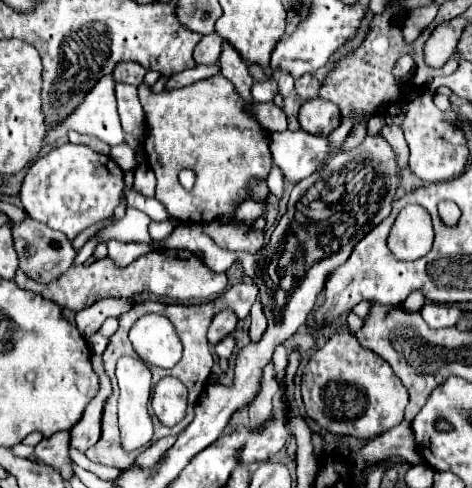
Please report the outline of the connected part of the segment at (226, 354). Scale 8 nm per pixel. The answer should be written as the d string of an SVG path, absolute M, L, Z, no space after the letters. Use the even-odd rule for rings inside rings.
M226 336L218 346L216 346L216 354L218 358L230 358L234 354L236 348L236 340L232 336Z

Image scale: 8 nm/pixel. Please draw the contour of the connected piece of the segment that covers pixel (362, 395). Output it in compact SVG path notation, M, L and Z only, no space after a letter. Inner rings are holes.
M334 334L314 352L306 368L310 368L302 376L306 414L318 424L320 418L324 418L328 432L372 440L402 422L404 408L408 404L406 388L392 372L390 364L372 350L364 350L360 342L356 342L354 334Z

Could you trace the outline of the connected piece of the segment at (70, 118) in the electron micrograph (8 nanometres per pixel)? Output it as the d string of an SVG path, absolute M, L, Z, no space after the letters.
M112 74L100 78L100 82L96 82L96 86L84 96L84 102L80 102L80 106L76 110L72 110L64 120L52 124L48 130L46 130L46 136L44 136L44 146L42 148L50 148L54 146L64 134L68 132L80 132L80 134L90 134L90 136L96 136L100 138L102 142L114 146L114 144L122 144L124 142L124 130L120 126L120 118L118 118L118 112L116 112L116 98L114 98L114 80L112 80Z

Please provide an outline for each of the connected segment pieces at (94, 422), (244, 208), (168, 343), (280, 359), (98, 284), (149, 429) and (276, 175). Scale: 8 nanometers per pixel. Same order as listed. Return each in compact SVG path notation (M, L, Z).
M92 356L92 364L98 366L98 378L100 388L96 396L88 402L82 418L78 420L78 424L70 430L72 436L72 446L76 446L80 452L88 450L92 444L98 442L100 438L100 416L102 416L102 406L106 402L106 398L112 393L112 385L104 368L102 368L102 360L100 356Z
M248 200L240 206L234 222L240 222L240 220L246 220L246 222L252 222L256 218L260 218L264 212L268 210L268 202L266 200Z
M158 314L142 316L130 330L136 354L152 366L172 368L182 357L183 345L168 318Z
M284 344L276 346L276 354L274 354L274 366L276 366L276 374L278 374L278 382L282 388L282 378L284 378L284 368L288 364L288 350Z
M152 250L122 270L116 268L110 258L96 260L94 264L88 264L88 266L78 264L78 266L72 266L66 274L62 274L62 278L50 282L50 286L42 286L42 284L34 282L20 268L16 270L14 280L20 288L38 292L44 298L54 300L58 306L70 308L74 312L94 304L96 300L110 298L110 296L134 296L134 294L150 292L150 294L168 296L174 300L192 300L192 298L208 300L212 296L214 298L220 296L226 288L226 274L212 272L196 254L192 254L188 250L162 250L162 252Z
M124 356L118 360L116 378L118 378L118 386L120 386L118 424L120 424L121 444L127 452L139 450L146 445L146 440L151 440L154 432L152 418L148 414L148 400L150 400L150 392L152 392L152 374L140 358Z
M272 166L270 174L268 174L268 186L270 186L270 194L274 194L276 198L282 196L284 182L282 182L282 172L280 172L278 166Z

